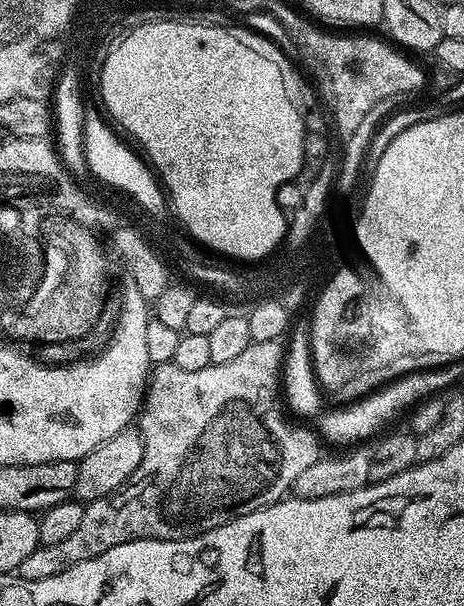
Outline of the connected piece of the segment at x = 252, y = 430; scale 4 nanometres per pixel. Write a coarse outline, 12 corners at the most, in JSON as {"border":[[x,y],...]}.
{"border":[[286,346],[156,366],[143,459],[16,576],[274,505],[323,455]]}

